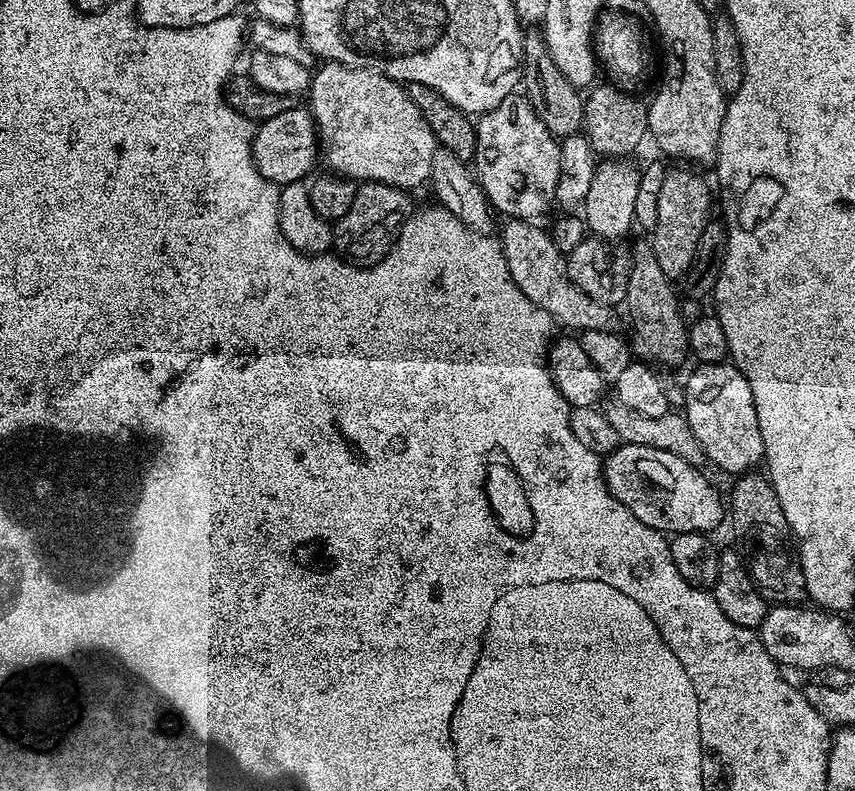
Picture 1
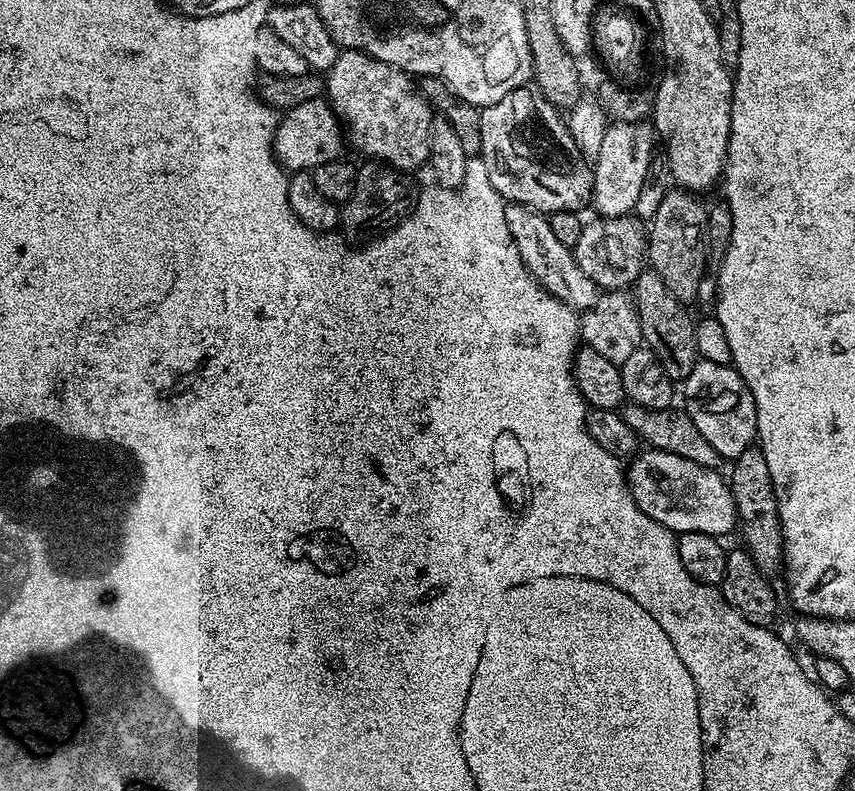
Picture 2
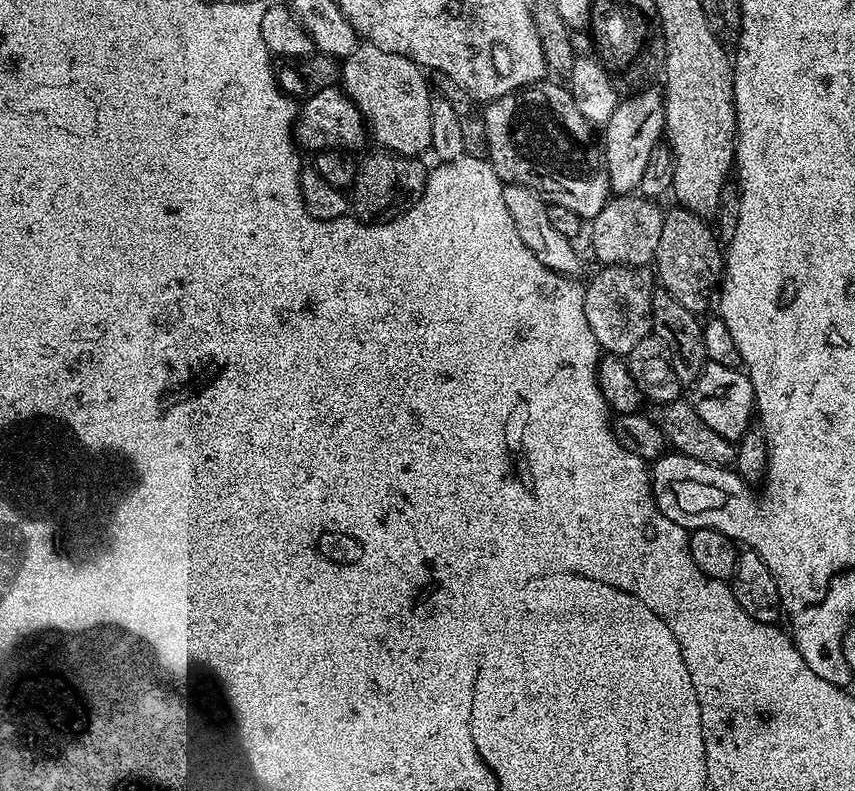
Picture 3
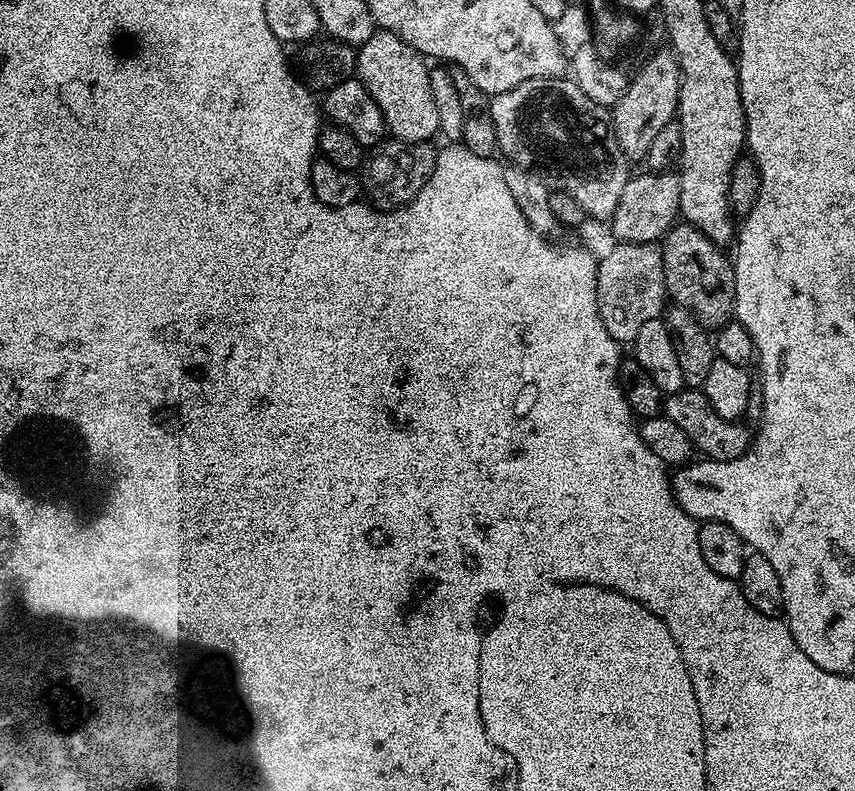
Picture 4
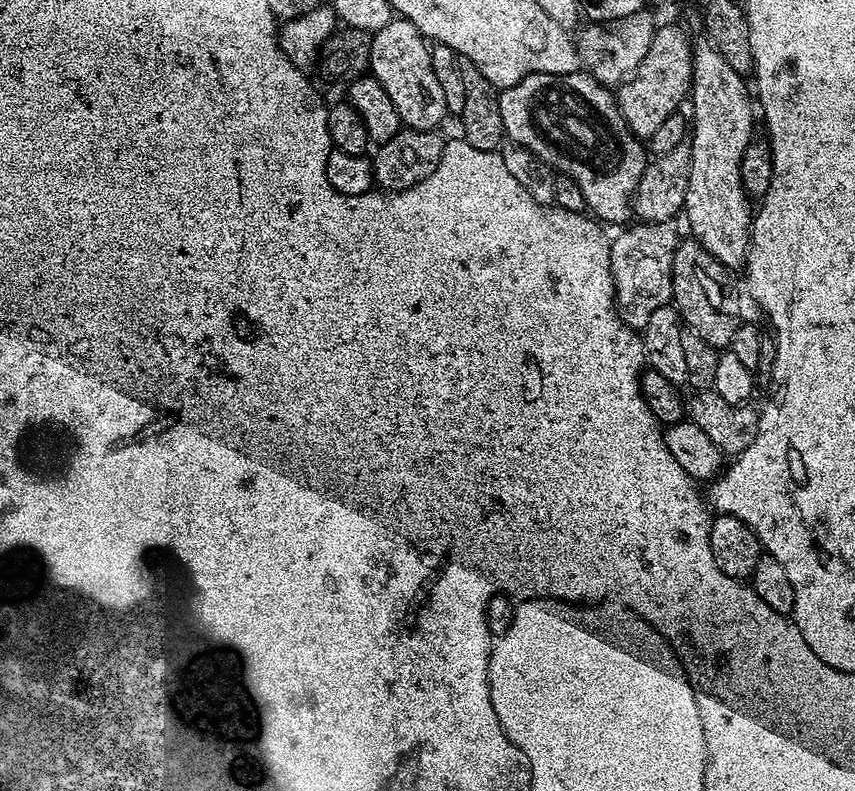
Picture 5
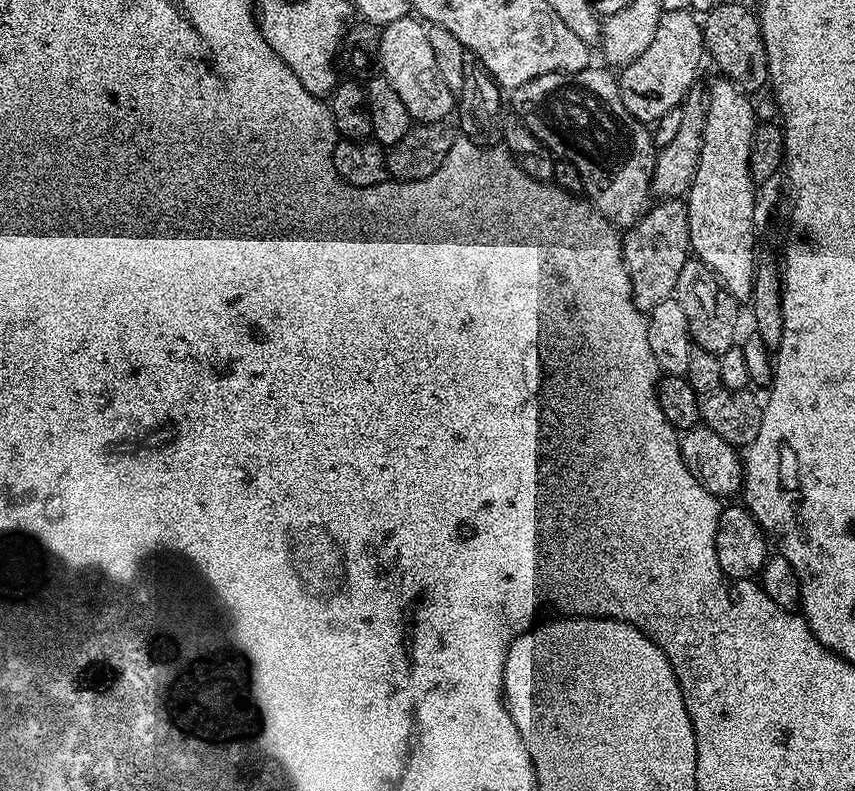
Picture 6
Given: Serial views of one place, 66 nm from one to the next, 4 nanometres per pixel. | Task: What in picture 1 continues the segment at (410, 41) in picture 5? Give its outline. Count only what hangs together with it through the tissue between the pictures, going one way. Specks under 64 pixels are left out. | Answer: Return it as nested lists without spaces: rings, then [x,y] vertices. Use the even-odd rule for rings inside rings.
[[[324,62],[324,63],[321,63],[319,67],[317,67],[315,71],[311,73],[310,87],[306,93],[306,99],[308,99],[308,101],[306,101],[307,107],[310,109],[313,118],[316,119],[316,131],[320,137],[321,145],[323,145],[323,147],[326,149],[326,156],[328,152],[328,164],[330,167],[332,167],[329,169],[331,169],[333,173],[339,174],[353,182],[367,182],[369,180],[378,180],[382,182],[383,184],[393,185],[395,186],[395,188],[403,188],[405,190],[416,190],[416,181],[424,179],[425,173],[428,172],[429,160],[431,160],[432,158],[432,150],[438,145],[436,143],[436,135],[432,133],[432,131],[430,130],[430,126],[426,122],[426,118],[422,118],[422,114],[418,110],[418,106],[414,106],[414,102],[410,98],[410,94],[408,93],[407,87],[405,87],[405,85],[401,83],[401,81],[391,80],[389,76],[384,75],[384,73],[382,72],[375,71],[371,67],[368,67],[368,66],[365,66],[362,68],[351,68],[350,66],[346,66],[345,64],[333,64],[331,62]]]

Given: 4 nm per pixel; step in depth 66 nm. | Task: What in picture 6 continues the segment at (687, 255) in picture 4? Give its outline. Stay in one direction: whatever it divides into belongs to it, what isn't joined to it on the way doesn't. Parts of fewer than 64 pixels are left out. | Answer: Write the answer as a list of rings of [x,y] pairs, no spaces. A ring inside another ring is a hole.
[[[690,258],[678,274],[674,299],[686,314],[688,332],[695,347],[715,356],[726,354],[726,350],[737,347],[736,323],[740,320],[741,305],[721,286],[720,280],[712,273],[712,268],[700,260]]]

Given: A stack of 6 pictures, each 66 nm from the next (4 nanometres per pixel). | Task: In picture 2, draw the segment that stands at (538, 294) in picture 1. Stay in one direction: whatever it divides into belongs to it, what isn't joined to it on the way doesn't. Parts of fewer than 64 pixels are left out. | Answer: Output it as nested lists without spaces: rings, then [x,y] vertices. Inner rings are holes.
[[[511,202],[505,205],[505,210],[506,224],[510,229],[511,237],[514,238],[519,256],[531,276],[548,293],[559,298],[560,301],[568,304],[577,312],[585,312],[592,308],[597,302],[600,290],[592,279],[586,278],[586,274],[583,274],[581,267],[577,264],[573,249],[564,246],[555,237],[550,229],[547,217],[532,208]]]

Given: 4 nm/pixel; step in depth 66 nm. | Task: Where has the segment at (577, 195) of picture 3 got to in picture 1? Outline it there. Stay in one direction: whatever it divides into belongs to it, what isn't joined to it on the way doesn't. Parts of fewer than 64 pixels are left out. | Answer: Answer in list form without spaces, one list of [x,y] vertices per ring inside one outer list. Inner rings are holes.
[[[520,94],[507,96],[498,106],[483,113],[475,121],[476,126],[476,159],[474,175],[480,189],[488,197],[489,205],[497,213],[505,212],[504,216],[513,220],[535,221],[547,210],[553,207],[556,198],[556,184],[560,173],[561,141],[553,136],[551,130],[538,118],[532,108],[532,103]]]

